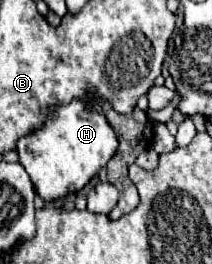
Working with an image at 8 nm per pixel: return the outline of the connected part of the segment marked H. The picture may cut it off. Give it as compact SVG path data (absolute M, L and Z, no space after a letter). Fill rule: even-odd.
M78 99L48 113L44 129L18 141L20 163L44 201L56 201L68 193L80 191L112 159L116 149L118 139L102 111L88 111Z

